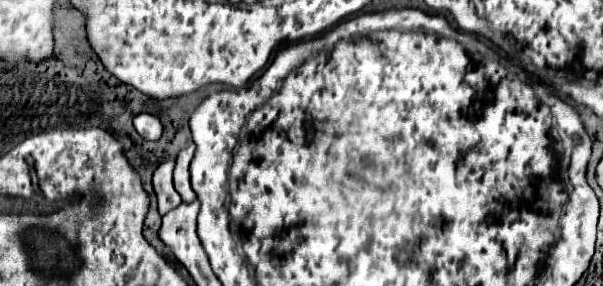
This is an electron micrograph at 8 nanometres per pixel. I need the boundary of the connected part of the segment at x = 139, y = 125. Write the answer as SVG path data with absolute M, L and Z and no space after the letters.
M138 114L134 118L134 128L144 140L158 140L162 136L162 124L152 114Z

